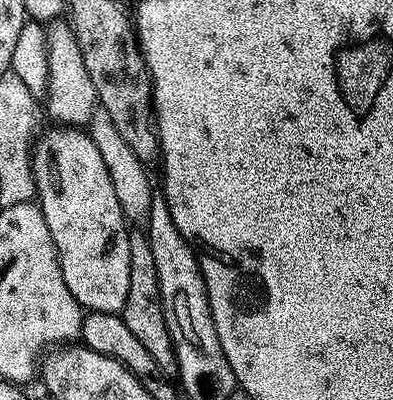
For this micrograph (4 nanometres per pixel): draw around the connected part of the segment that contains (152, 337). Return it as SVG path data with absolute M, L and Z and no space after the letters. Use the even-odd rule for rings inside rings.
M141 232L129 235L131 248L131 276L127 283L127 304L123 304L119 317L123 324L127 324L129 331L139 339L139 344L151 352L151 360L157 365L158 371L166 378L177 378L177 357L173 347L173 334L167 328L167 320L161 303L159 292L159 274L155 272L155 259L151 253L151 244L148 237Z

